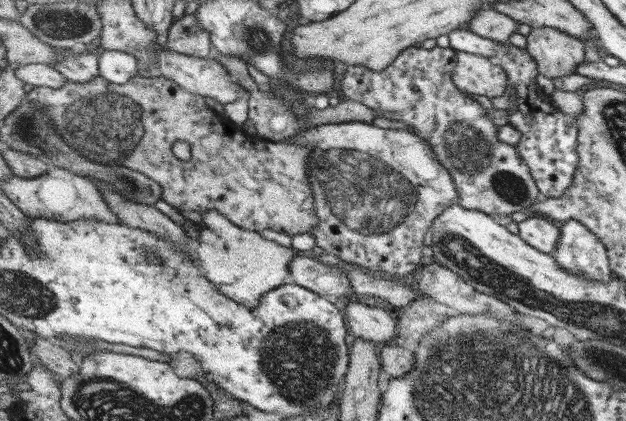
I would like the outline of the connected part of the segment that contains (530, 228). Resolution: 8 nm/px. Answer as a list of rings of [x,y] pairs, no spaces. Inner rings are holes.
[[[531,216],[518,224],[518,235],[545,254],[553,255],[561,240],[561,229],[547,219]]]

